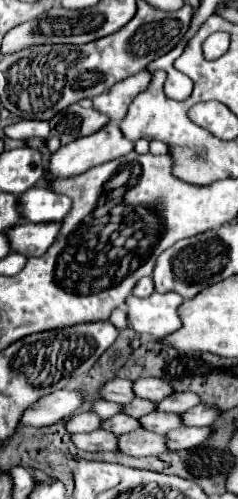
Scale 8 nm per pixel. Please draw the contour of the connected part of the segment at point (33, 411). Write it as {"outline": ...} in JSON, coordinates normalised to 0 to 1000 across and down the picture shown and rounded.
{"outline":[[[248,780],[197,796],[172,796],[147,812],[130,812],[130,820],[97,828],[88,852],[139,852],[139,856],[223,852],[324,828],[340,812],[349,812],[349,788]]]}

